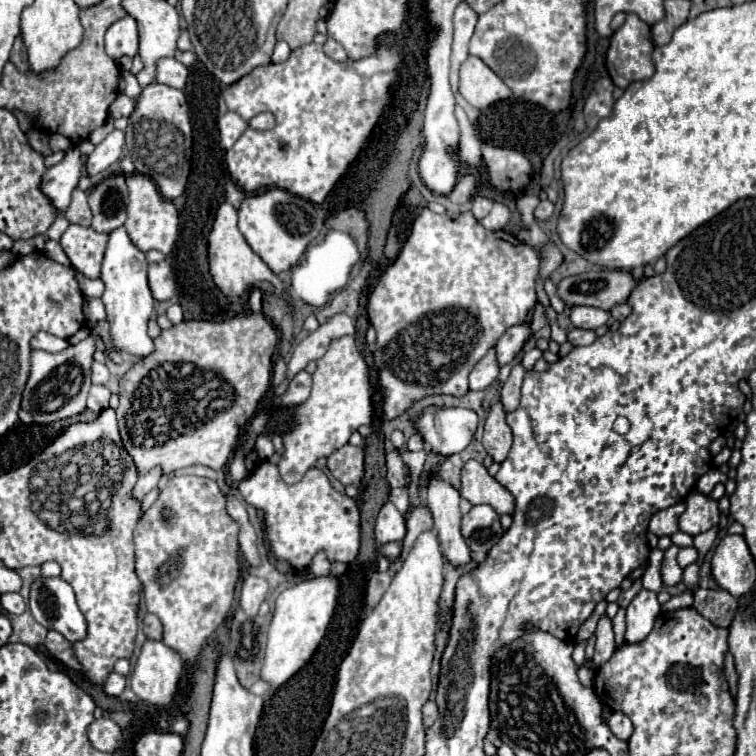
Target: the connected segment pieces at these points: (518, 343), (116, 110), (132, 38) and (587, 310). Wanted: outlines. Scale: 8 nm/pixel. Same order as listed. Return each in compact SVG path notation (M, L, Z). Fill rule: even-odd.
M528 322L520 324L520 326L512 326L502 334L502 338L496 344L496 360L500 366L506 366L514 360L514 356L522 350L528 334L530 334Z
M118 94L118 98L112 102L110 106L110 116L112 118L120 118L120 116L130 116L132 110L134 110L134 104L136 100L126 96L126 94Z
M132 16L114 22L106 32L106 52L112 60L138 54L138 26Z
M574 306L570 312L570 320L576 328L596 330L606 324L608 312L604 312L600 308L592 308L592 306Z

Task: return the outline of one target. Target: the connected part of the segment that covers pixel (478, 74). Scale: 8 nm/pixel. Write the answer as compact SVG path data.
M468 56L460 66L460 94L478 110L512 96L504 80L476 56Z

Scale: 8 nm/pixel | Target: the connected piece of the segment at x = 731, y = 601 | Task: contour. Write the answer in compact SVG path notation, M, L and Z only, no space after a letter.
M698 588L694 594L694 608L706 616L710 622L714 622L716 626L730 626L732 614L736 610L736 598L726 592L726 590L706 590L706 588Z

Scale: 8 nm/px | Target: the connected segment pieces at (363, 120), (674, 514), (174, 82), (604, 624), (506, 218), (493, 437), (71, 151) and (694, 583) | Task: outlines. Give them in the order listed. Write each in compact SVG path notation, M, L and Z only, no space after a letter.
M384 32L376 40L376 52L362 60L330 60L330 56L324 54L322 46L312 42L302 48L296 48L282 64L266 64L254 68L234 86L224 90L224 100L228 104L228 110L240 114L242 120L252 120L260 112L270 112L276 118L276 126L272 130L246 128L246 132L226 152L230 176L246 192L278 186L316 204L324 202L324 198L330 194L330 190L346 172L346 168L366 146L374 128L380 124L390 104L390 92L396 82L396 70L400 62L402 56L398 52L398 36L392 32Z
M678 502L666 510L660 510L652 516L650 520L650 532L654 532L656 536L670 536L674 532L678 532L678 518L680 514L684 512L686 504L684 502Z
M164 58L158 62L158 82L182 90L188 80L188 68L176 58Z
M602 616L598 620L598 628L596 628L596 652L594 652L594 670L598 670L602 664L606 664L612 654L616 650L616 644L614 644L614 632L612 632L612 622Z
M496 202L496 204L494 204L494 208L490 210L490 214L482 220L482 224L484 224L488 230L498 230L498 228L506 226L506 224L510 222L510 218L512 218L510 210L508 210L504 204Z
M500 402L492 406L492 410L486 418L482 444L484 444L486 452L494 458L494 462L504 462L504 458L508 456L508 452L512 448L512 430L506 424L506 412Z
M70 146L66 150L66 156L56 166L50 166L44 180L42 180L42 192L52 200L52 204L60 210L60 214L68 208L70 196L74 188L78 186L78 180L82 176L84 158L78 150L78 146Z
M690 564L688 568L684 568L684 576L682 576L682 582L688 586L688 588L692 588L692 590L696 590L698 588L698 570L700 570L700 564Z

